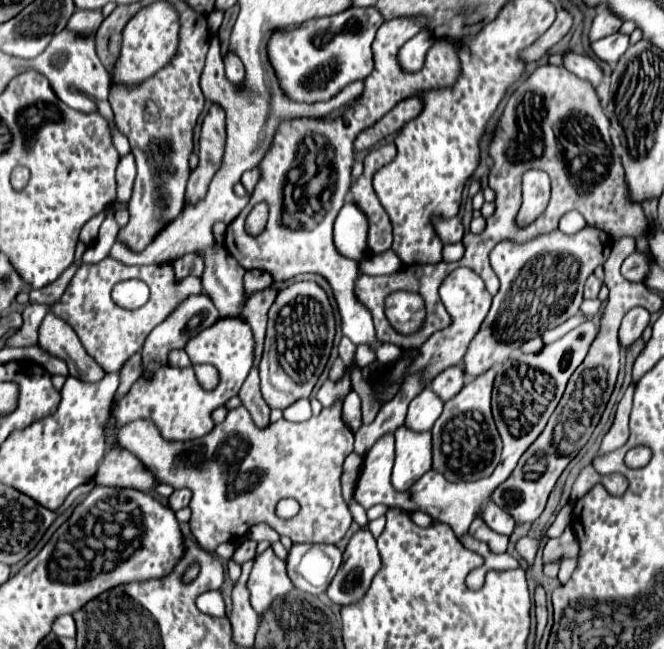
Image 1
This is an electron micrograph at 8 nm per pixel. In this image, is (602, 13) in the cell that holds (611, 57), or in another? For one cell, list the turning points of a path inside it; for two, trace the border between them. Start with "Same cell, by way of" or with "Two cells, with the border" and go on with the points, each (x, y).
Two cells, with the border (592, 42), (599, 41), (599, 39), (603, 39), (603, 37), (608, 37), (609, 35), (612, 35), (613, 33), (619, 31)

